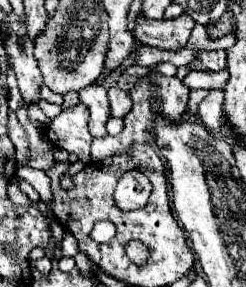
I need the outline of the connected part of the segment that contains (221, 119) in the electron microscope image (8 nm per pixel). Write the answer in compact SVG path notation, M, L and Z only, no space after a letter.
M209 91L209 95L199 105L199 115L201 115L201 121L207 127L207 131L217 133L227 119L223 113L223 93L221 91Z

